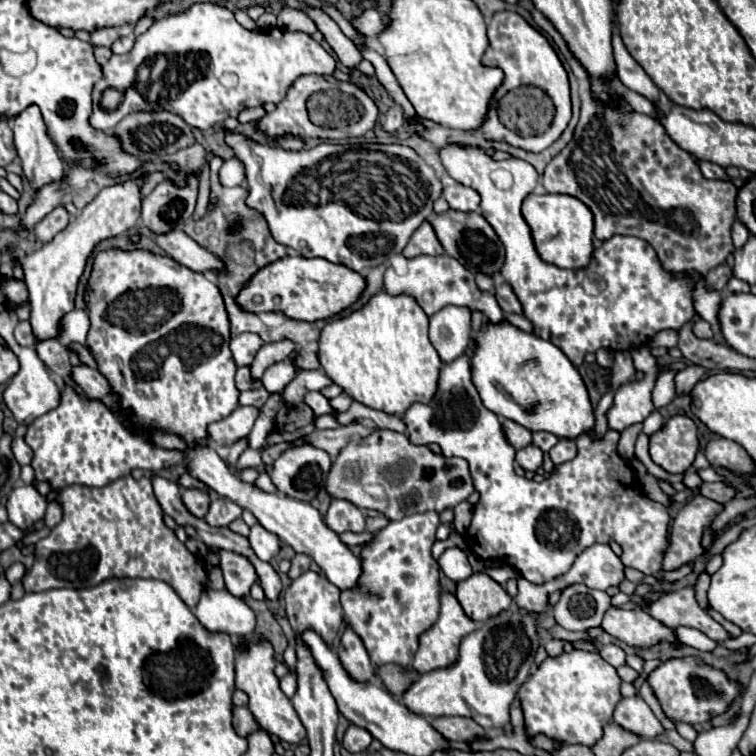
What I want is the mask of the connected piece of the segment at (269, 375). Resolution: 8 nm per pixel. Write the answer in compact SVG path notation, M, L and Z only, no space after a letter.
M281 360L281 362L275 362L271 368L267 368L261 382L269 394L283 394L285 386L293 378L295 378L295 366L291 364L291 360Z

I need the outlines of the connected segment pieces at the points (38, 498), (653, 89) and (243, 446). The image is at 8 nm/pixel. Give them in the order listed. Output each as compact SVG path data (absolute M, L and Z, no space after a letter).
M33 486L15 488L7 500L9 522L13 522L17 528L29 528L37 520L43 520L45 508L45 498Z
M613 32L613 58L615 58L615 66L617 66L617 76L627 88L639 92L641 96L645 96L651 102L655 102L659 98L659 88L645 74L645 70L633 60L633 56L627 52L619 32Z
M248 437L242 438L241 440L238 440L230 448L230 453L227 457L227 462L232 468L234 468L236 466L238 458L243 453L243 451L247 449L247 447L248 447Z

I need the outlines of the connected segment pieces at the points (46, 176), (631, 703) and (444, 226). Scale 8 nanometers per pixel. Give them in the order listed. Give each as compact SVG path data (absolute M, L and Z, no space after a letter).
M31 106L25 112L21 112L13 120L13 132L15 132L15 148L17 148L17 154L23 160L23 174L25 174L25 178L29 180L29 184L31 184L31 188L35 192L39 192L45 184L63 182L67 178L67 168L59 160L59 156L55 152L55 146L51 144L51 138L47 136L47 128L43 124L43 118L41 118L39 108Z
M641 696L623 698L615 708L613 720L625 730L639 734L641 738L655 738L665 730Z
M449 208L443 214L433 214L429 218L443 250L457 258L469 272L485 272L485 274L495 274L503 266L503 244L499 242L495 230L491 224L479 214L479 212L459 212Z

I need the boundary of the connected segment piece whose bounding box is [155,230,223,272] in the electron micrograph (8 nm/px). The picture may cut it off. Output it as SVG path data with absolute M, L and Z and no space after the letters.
M181 230L169 232L165 236L157 236L155 240L171 258L175 258L179 264L183 264L183 266L187 266L187 268L191 268L195 272L207 272L211 268L213 270L223 268L223 262L215 254L201 248L195 240L191 240Z

